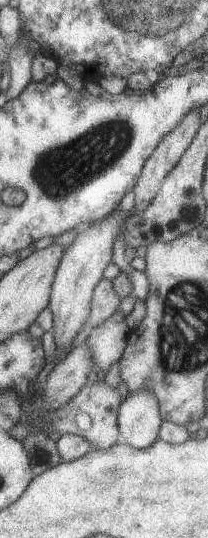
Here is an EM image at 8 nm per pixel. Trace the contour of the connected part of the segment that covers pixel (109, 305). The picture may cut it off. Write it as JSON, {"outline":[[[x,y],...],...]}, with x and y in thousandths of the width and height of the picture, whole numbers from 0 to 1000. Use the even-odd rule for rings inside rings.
{"outline":[[[490,515],[447,543],[433,587],[394,617],[375,621],[351,636],[351,647],[433,626],[433,617],[452,606],[529,593],[538,584],[572,572],[582,556],[543,532],[543,524],[510,515]]]}

